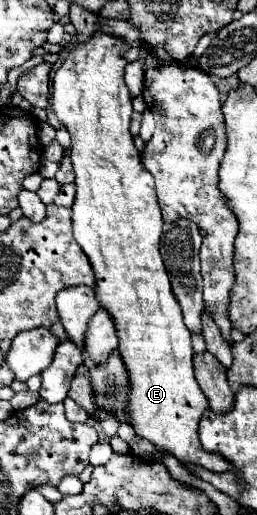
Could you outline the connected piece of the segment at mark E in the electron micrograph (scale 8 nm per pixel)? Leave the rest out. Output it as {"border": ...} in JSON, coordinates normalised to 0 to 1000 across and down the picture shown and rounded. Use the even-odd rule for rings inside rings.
{"border":[[[381,60],[342,83],[288,87],[288,95],[249,107],[257,115],[233,122],[210,146],[202,212],[280,266],[272,309],[296,344],[296,386],[280,398],[288,464],[358,515],[374,542],[374,581],[389,596],[420,604],[451,635],[459,685],[482,701],[482,713],[498,717],[506,751],[490,814],[521,841],[584,856],[615,876],[677,883],[716,903],[770,903],[825,918],[879,918],[903,903],[856,880],[802,876],[770,852],[770,821],[786,802],[809,794],[809,779],[755,736],[739,647],[716,639],[700,592],[685,592],[685,581],[669,577],[661,542],[623,495],[630,417],[623,402],[607,398],[599,344],[545,320],[545,297],[521,285],[498,250],[521,216],[506,177],[482,161],[482,130],[498,122],[467,107],[490,95],[498,87],[475,76]]]}

